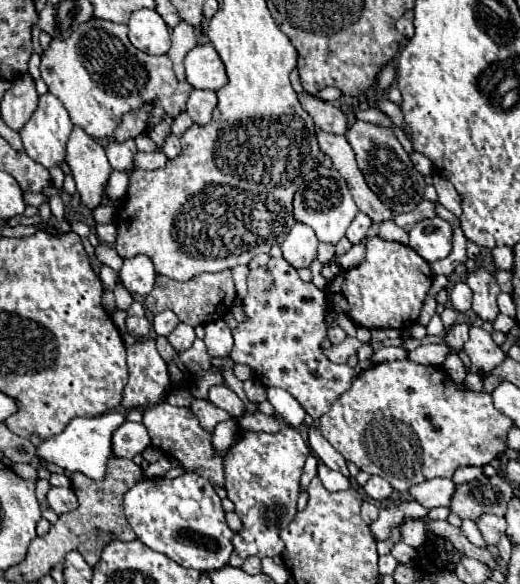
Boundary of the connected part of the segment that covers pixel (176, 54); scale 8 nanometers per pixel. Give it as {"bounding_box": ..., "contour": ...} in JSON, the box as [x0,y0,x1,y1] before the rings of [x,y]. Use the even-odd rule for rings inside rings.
{"bounding_box":[168,20,198,80],"contour":[[[182,20],[182,22],[172,30],[170,38],[172,38],[172,48],[170,48],[168,56],[170,56],[170,60],[174,62],[174,72],[176,72],[176,76],[178,76],[180,80],[186,80],[186,76],[184,76],[184,64],[182,64],[182,62],[184,62],[184,56],[198,44],[198,42],[196,42],[194,28]]]}

